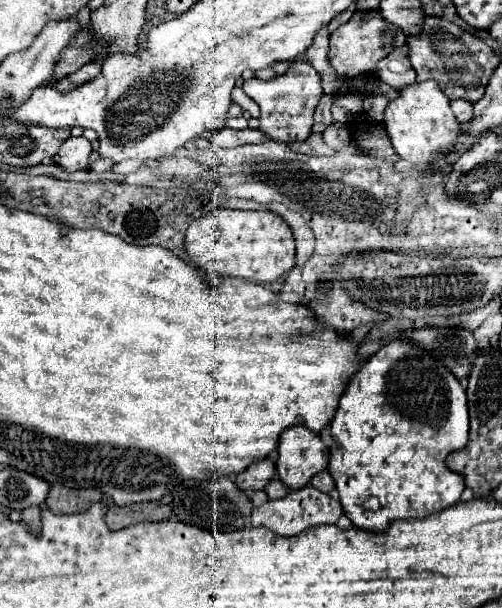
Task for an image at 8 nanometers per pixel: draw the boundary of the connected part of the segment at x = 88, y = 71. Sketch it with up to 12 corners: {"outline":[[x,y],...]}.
{"outline":[[89,61],[53,87],[69,91],[101,73],[99,61]]}

